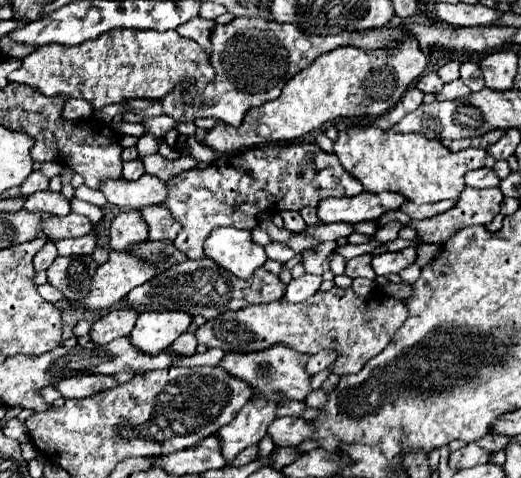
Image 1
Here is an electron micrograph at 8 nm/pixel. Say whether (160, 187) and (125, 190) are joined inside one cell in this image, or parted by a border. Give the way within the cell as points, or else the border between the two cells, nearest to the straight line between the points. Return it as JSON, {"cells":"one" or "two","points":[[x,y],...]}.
{"cells":"one","points":[[142,190]]}

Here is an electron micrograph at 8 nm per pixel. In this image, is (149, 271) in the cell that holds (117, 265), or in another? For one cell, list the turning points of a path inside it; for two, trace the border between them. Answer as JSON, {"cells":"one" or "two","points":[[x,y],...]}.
{"cells":"one","points":[[133,264]]}

